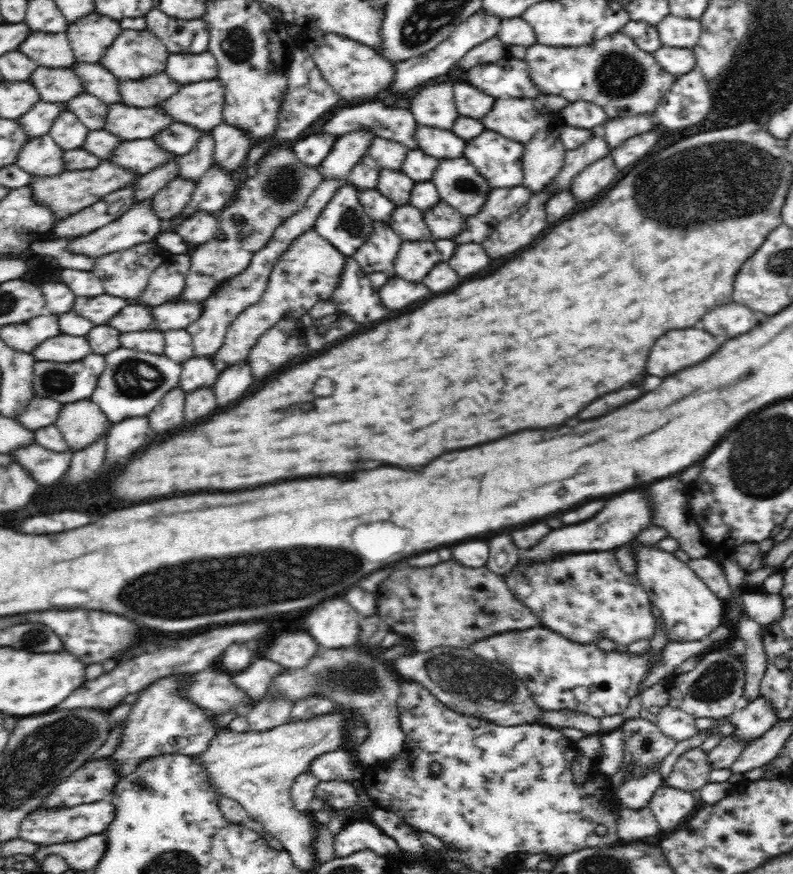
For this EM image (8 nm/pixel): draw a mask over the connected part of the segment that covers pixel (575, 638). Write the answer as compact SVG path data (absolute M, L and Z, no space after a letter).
M628 492L606 502L606 508L598 512L592 520L552 530L536 546L520 554L517 565L504 575L504 580L531 611L540 619L541 626L547 627L569 638L574 643L597 643L608 638L617 644L629 646L634 642L650 641L656 632L656 618L652 615L648 593L634 575L622 571L622 565L610 553L638 536L652 522L652 506L646 492Z

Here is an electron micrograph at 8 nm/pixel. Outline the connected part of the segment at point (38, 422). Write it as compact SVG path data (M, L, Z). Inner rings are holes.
M35 396L19 412L16 419L24 428L37 431L39 428L55 424L62 405L63 403L57 400Z

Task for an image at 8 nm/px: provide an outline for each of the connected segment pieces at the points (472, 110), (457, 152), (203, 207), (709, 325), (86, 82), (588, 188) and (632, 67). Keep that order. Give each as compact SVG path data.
M453 79L453 95L459 114L476 120L484 118L494 106L494 98L461 80Z
M418 125L415 130L418 149L436 158L460 158L466 141L458 138L451 130L442 130Z
M213 165L210 167L207 173L198 180L196 191L191 197L190 203L186 204L186 208L182 208L182 212L172 219L187 217L200 211L215 214L220 212L232 201L232 195L236 192L236 182L234 182L232 174L233 172L227 172L227 170L223 170L220 166Z
M730 302L730 304L716 306L708 314L704 314L702 324L704 324L704 330L708 330L712 336L734 338L754 328L758 320L748 306Z
M74 61L70 68L78 75L86 91L107 105L123 104L119 93L119 79L100 63Z
M611 155L596 160L572 180L570 190L578 203L586 202L602 194L610 184L614 184L620 169L615 166Z
M621 31L608 35L606 38L596 39L596 42L586 46L544 46L536 43L527 47L525 56L528 74L542 96L556 94L571 103L593 102L604 109L610 119L654 112L664 94L671 89L675 81L673 74L666 72L656 62L653 53L636 46L636 43Z

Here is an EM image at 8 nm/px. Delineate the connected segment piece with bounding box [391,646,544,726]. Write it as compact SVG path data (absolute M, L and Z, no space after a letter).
M454 647L433 648L429 652L400 656L391 662L404 681L420 683L440 702L455 712L488 720L500 726L520 726L539 723L544 711L536 706L525 683L507 666L473 654L470 649Z

